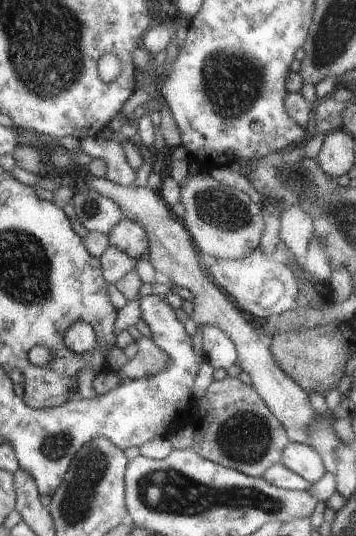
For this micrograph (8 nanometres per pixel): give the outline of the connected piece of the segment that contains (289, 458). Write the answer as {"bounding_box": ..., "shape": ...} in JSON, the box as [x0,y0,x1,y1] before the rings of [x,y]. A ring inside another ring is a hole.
{"bounding_box":[277,442,325,485],"shape":[[[288,442],[277,461],[311,485],[322,477],[325,469],[320,456],[308,445]]]}

